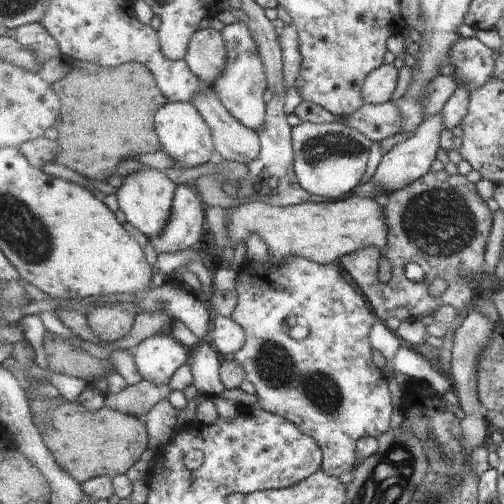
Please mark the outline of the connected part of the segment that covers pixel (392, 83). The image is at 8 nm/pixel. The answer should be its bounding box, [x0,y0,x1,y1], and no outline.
[363,63,397,103]

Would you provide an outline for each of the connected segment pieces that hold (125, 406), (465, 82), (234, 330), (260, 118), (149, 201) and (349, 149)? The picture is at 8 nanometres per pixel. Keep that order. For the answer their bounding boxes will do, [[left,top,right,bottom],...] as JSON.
[[106,379,172,418],[446,37,496,94],[210,313,246,358],[213,21,268,132],[115,166,178,238],[292,122,373,201]]

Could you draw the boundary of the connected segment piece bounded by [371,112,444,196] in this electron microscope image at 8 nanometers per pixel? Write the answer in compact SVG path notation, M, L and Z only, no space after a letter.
M442 112L437 116L428 118L418 126L415 134L411 138L396 144L390 151L382 154L382 159L371 180L387 196L393 191L398 191L409 186L430 172L429 170L431 170L431 166L435 162L435 156L439 152L439 136L441 136L444 128L442 118Z

